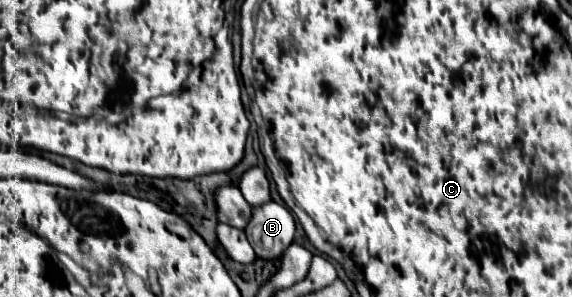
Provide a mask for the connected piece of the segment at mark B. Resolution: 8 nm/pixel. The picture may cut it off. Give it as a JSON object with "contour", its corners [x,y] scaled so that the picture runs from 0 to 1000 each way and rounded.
{"contour":[[[472,677],[462,697],[444,697],[444,724],[441,724],[441,737],[430,764],[430,791],[434,791],[434,811],[437,811],[437,825],[444,832],[444,845],[455,872],[490,872],[493,852],[514,811],[517,737],[497,690],[486,690],[479,677]]]}

